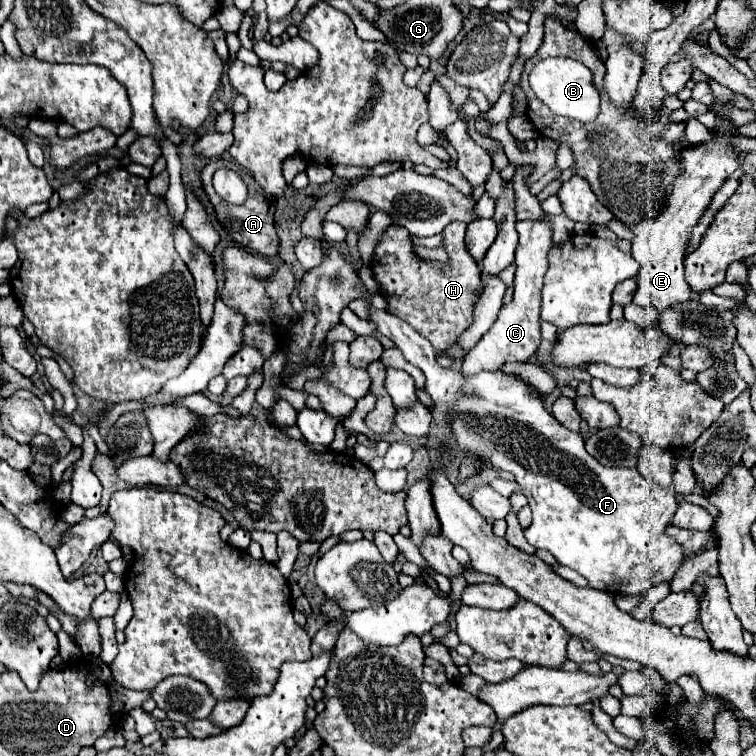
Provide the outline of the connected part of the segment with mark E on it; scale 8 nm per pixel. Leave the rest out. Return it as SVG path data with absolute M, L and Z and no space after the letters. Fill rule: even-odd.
M718 114L718 128L714 130L714 140L710 144L700 144L686 148L680 156L682 174L674 180L668 196L668 204L662 214L652 222L642 222L634 226L636 238L632 240L632 258L640 264L638 290L634 294L634 304L654 306L658 312L684 302L692 296L690 286L684 280L684 250L692 228L698 218L710 206L714 192L724 184L724 180L740 166L738 152L730 146L728 130L732 124Z

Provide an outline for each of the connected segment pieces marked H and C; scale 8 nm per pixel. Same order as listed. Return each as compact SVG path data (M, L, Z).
M450 222L444 228L442 246L448 252L448 262L438 270L438 266L430 266L426 260L416 256L410 232L404 226L392 224L378 240L370 262L370 270L380 286L380 296L388 304L386 310L422 332L422 336L426 336L440 354L446 352L470 326L476 306L480 268L464 248L464 232L466 224L462 222Z
M540 218L536 222L516 222L516 230L520 234L520 242L516 248L516 278L514 278L514 300L504 304L498 320L482 336L482 340L474 346L474 352L464 356L462 374L474 376L478 372L498 372L506 362L528 362L540 344L540 290L542 278L548 268L548 252L552 248L552 226L548 218Z

